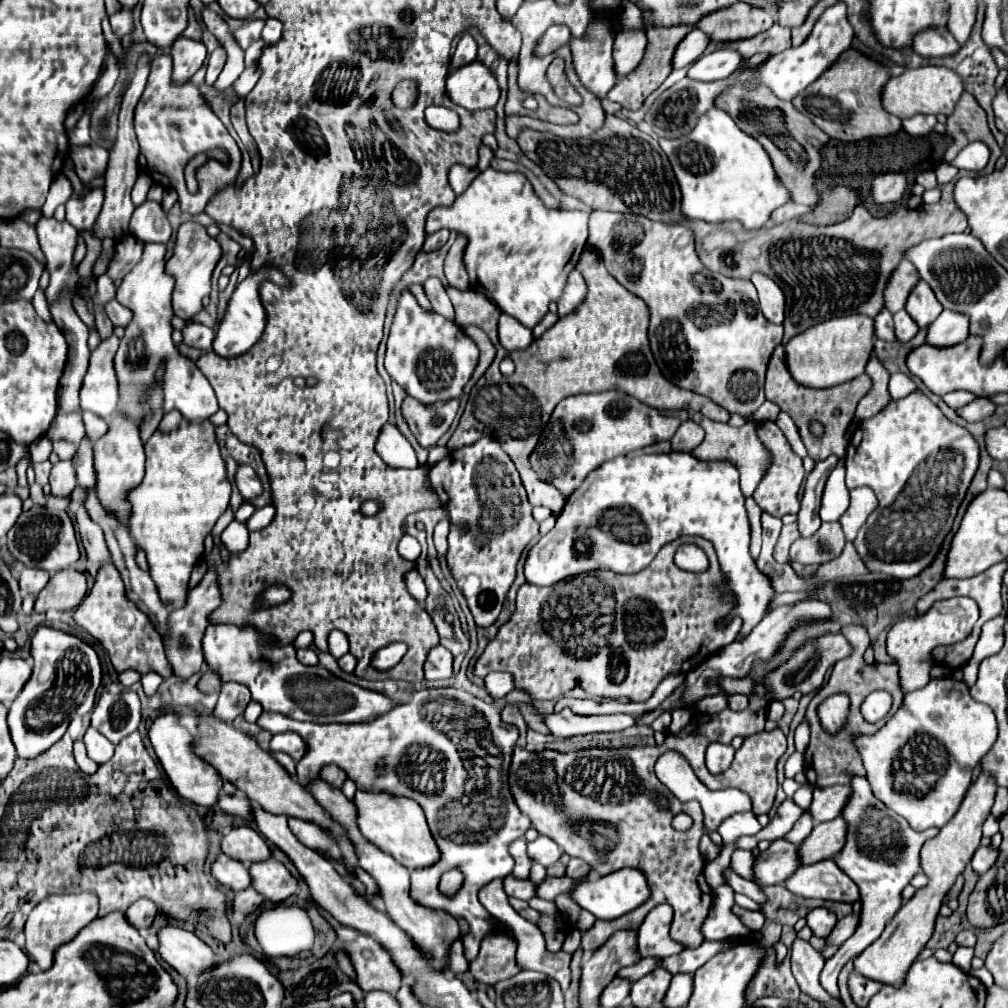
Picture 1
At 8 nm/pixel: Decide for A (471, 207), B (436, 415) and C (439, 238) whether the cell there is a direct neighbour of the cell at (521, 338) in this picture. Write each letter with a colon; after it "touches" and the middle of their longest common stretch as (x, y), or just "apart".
A: touches (517, 319)
B: apart
C: apart

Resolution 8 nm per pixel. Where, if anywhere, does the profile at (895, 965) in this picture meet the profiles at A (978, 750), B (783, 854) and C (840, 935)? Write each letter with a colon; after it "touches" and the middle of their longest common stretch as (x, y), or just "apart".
A: touches (957, 810)
B: apart
C: apart

